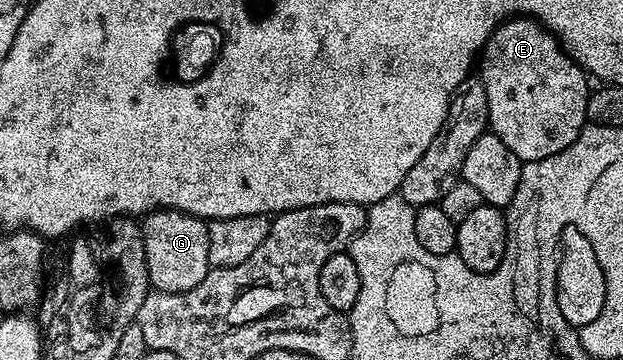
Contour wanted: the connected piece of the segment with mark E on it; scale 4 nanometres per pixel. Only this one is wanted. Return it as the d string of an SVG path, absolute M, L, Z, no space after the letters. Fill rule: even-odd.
M516 16L501 23L483 46L477 62L477 74L485 84L485 100L489 100L487 121L490 133L497 135L505 148L516 154L522 163L545 160L545 156L553 156L569 148L583 127L588 125L588 75L565 53L559 39L550 30L546 30L542 22L526 16Z

